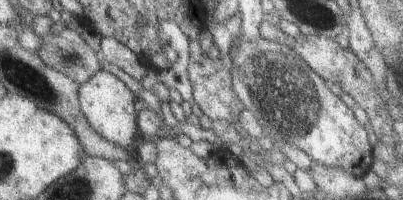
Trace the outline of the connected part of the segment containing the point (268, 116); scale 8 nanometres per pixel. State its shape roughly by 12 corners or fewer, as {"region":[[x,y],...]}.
{"region":[[232,36],[231,90],[272,145],[363,177],[371,128],[287,46]]}

